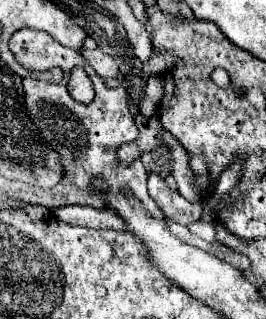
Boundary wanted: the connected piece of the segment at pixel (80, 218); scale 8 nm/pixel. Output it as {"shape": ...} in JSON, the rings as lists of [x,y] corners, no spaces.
{"shape":[[[68,205],[56,211],[56,217],[64,223],[76,227],[92,227],[92,229],[126,229],[124,221],[112,209],[94,209],[94,207],[80,207]]]}

